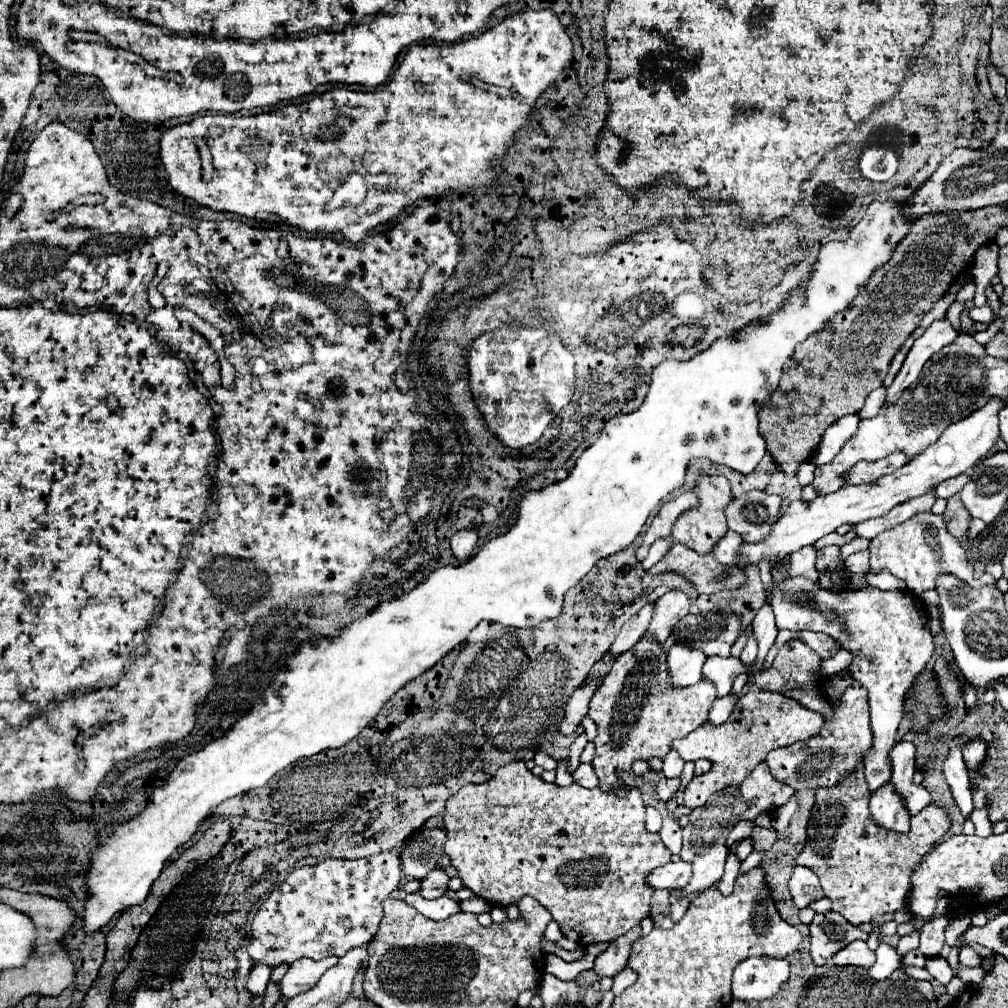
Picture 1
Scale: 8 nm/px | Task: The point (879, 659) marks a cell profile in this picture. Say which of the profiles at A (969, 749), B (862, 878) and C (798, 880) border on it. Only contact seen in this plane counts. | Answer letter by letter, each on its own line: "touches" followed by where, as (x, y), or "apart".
A: apart
B: touches (865, 778)
C: apart

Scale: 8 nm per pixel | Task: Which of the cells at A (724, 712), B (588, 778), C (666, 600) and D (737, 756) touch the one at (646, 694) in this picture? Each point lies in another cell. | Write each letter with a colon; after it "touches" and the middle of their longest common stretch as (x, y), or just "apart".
A: touches (709, 709)
B: touches (594, 773)
C: touches (652, 640)
D: touches (687, 734)

